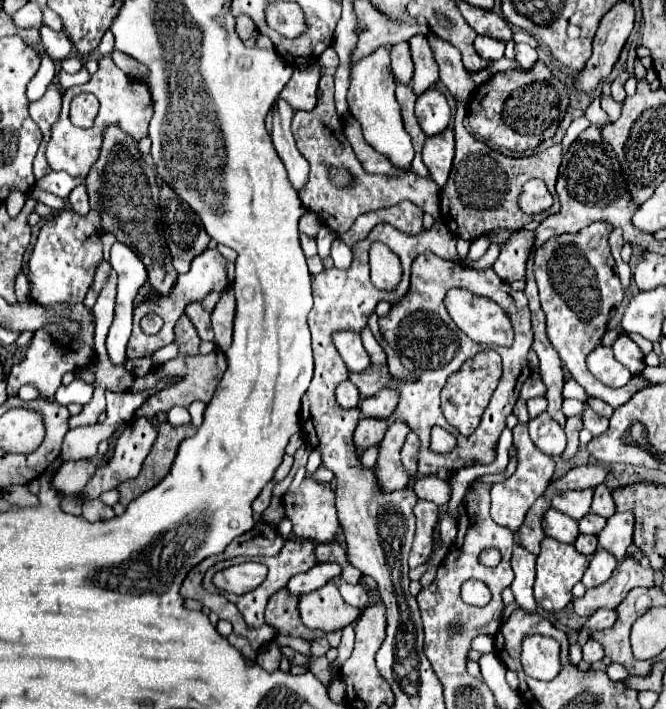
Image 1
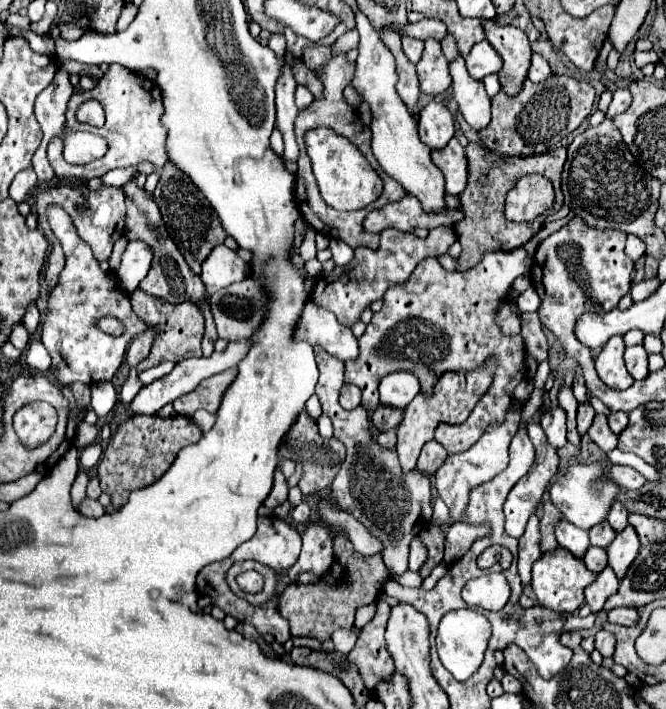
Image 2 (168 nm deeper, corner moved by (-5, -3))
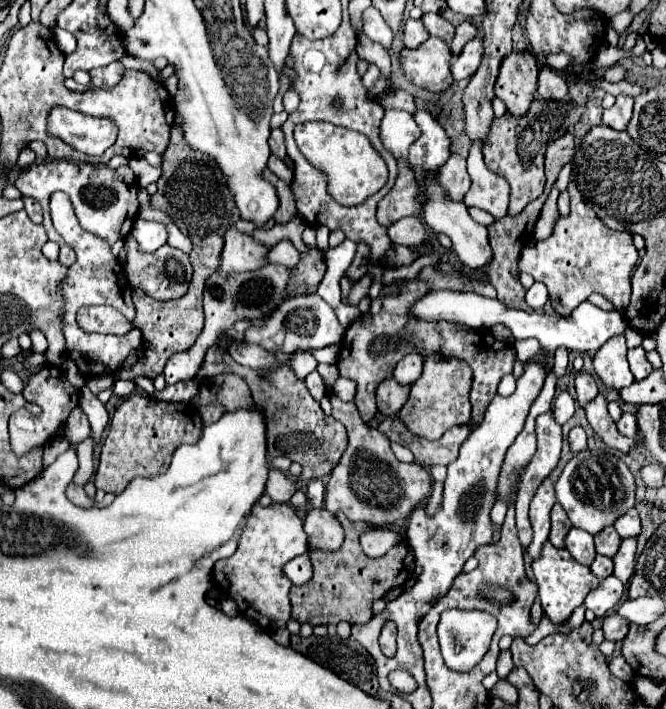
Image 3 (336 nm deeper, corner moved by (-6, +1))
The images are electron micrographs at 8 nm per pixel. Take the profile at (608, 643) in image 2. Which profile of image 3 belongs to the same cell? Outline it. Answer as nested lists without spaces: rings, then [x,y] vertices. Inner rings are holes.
[[[608,615],[604,621],[602,621],[602,631],[604,631],[604,639],[606,641],[622,641],[628,633],[628,621],[618,617],[618,615]]]

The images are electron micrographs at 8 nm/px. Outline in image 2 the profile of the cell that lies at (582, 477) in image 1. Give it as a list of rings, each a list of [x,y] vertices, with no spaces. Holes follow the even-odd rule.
[[[613,465],[611,471],[609,471],[609,477],[623,489],[641,489],[645,485],[645,477],[635,471],[633,467],[621,467],[621,465]]]

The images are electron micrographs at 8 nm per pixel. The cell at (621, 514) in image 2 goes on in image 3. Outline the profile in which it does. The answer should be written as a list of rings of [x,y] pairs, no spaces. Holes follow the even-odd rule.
[[[630,509],[628,513],[624,513],[622,517],[616,519],[614,523],[618,535],[624,539],[624,537],[634,537],[640,533],[640,517],[636,513],[636,509]]]

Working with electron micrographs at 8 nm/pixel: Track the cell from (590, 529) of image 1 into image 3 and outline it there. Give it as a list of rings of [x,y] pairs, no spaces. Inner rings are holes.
[[[608,525],[608,529],[602,529],[598,535],[594,535],[596,551],[600,555],[606,555],[606,557],[614,557],[616,555],[620,541],[622,539],[618,537],[618,533],[614,533],[614,527],[612,525]]]

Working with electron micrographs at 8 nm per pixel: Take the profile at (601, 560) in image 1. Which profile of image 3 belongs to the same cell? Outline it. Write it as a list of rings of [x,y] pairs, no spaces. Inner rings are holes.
[[[610,575],[604,581],[600,581],[600,585],[586,597],[584,607],[590,609],[596,617],[602,617],[608,609],[612,609],[620,597],[624,593],[624,583],[618,581],[618,577]]]

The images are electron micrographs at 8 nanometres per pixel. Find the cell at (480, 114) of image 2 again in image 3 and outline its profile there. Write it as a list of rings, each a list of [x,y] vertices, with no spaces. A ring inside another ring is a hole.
[[[480,141],[470,143],[468,153],[468,173],[472,179],[472,187],[464,197],[466,207],[478,207],[488,211],[494,219],[502,219],[508,209],[508,183],[492,173],[482,159],[482,145]]]

